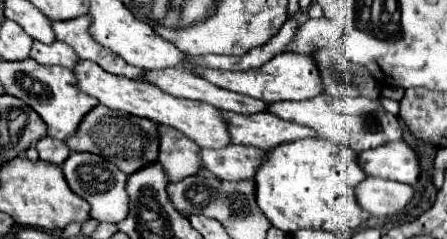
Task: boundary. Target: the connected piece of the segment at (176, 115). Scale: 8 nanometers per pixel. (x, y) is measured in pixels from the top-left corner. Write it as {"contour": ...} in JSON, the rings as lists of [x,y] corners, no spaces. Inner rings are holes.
{"contour":[[[78,61],[72,69],[76,77],[78,89],[82,93],[88,93],[100,101],[100,105],[112,109],[112,111],[124,111],[136,117],[146,117],[154,123],[174,127],[176,131],[184,133],[188,139],[192,139],[200,147],[226,147],[230,143],[230,135],[226,129],[226,123],[214,105],[206,105],[204,101],[190,101],[184,97],[174,97],[170,93],[164,93],[156,85],[150,85],[142,79],[128,79],[122,75],[106,73],[102,67],[94,65],[92,61]]]}

